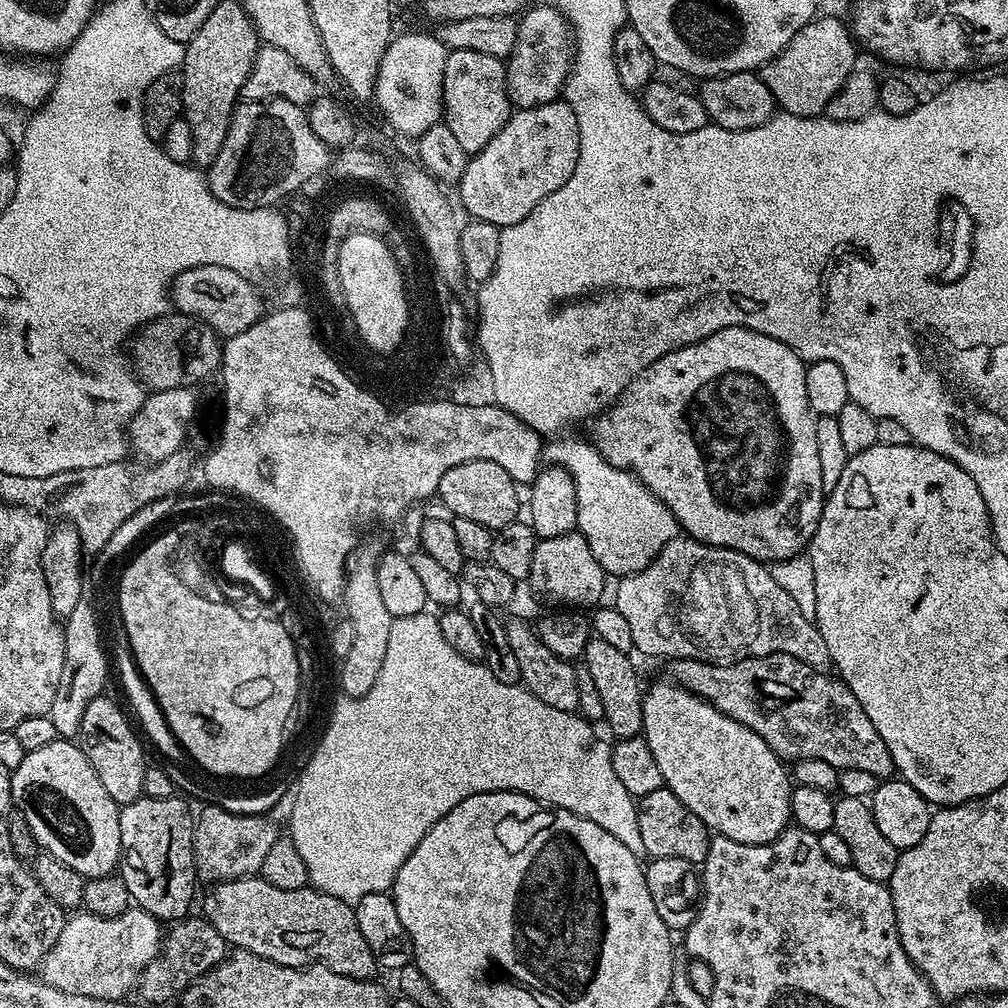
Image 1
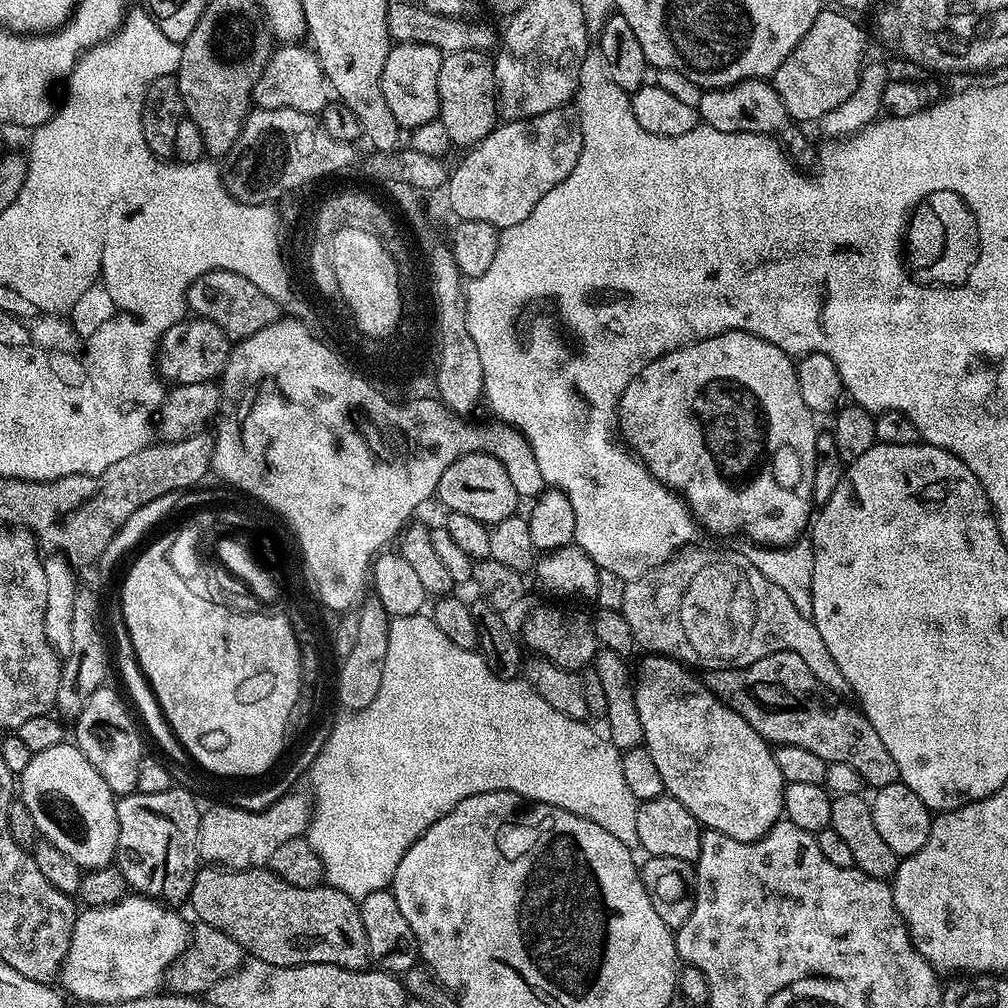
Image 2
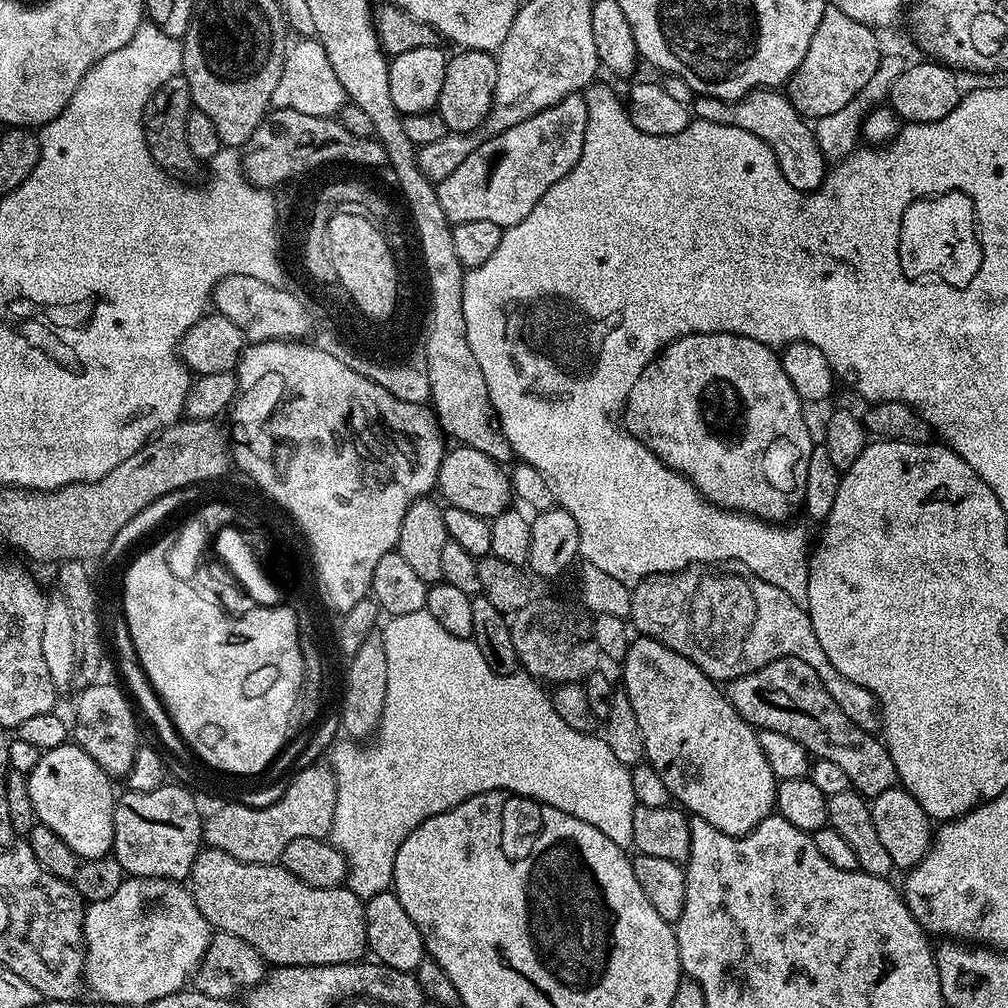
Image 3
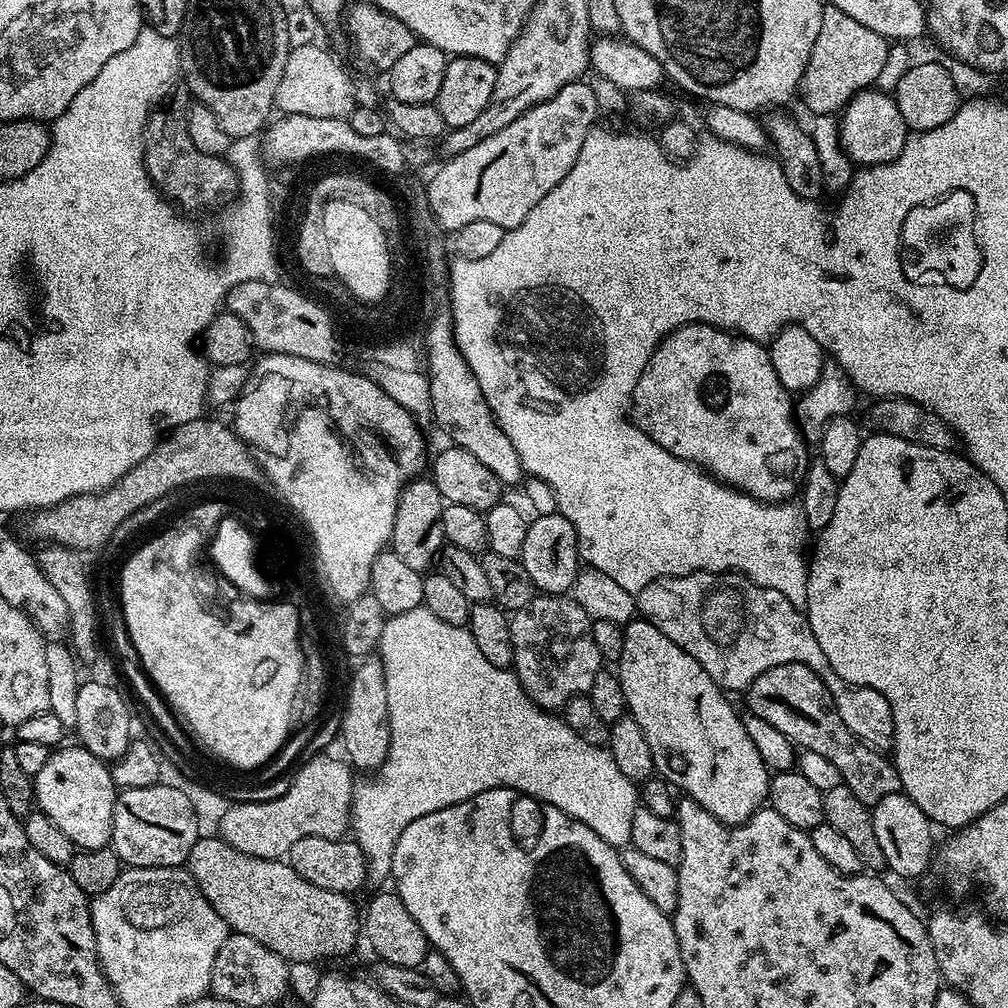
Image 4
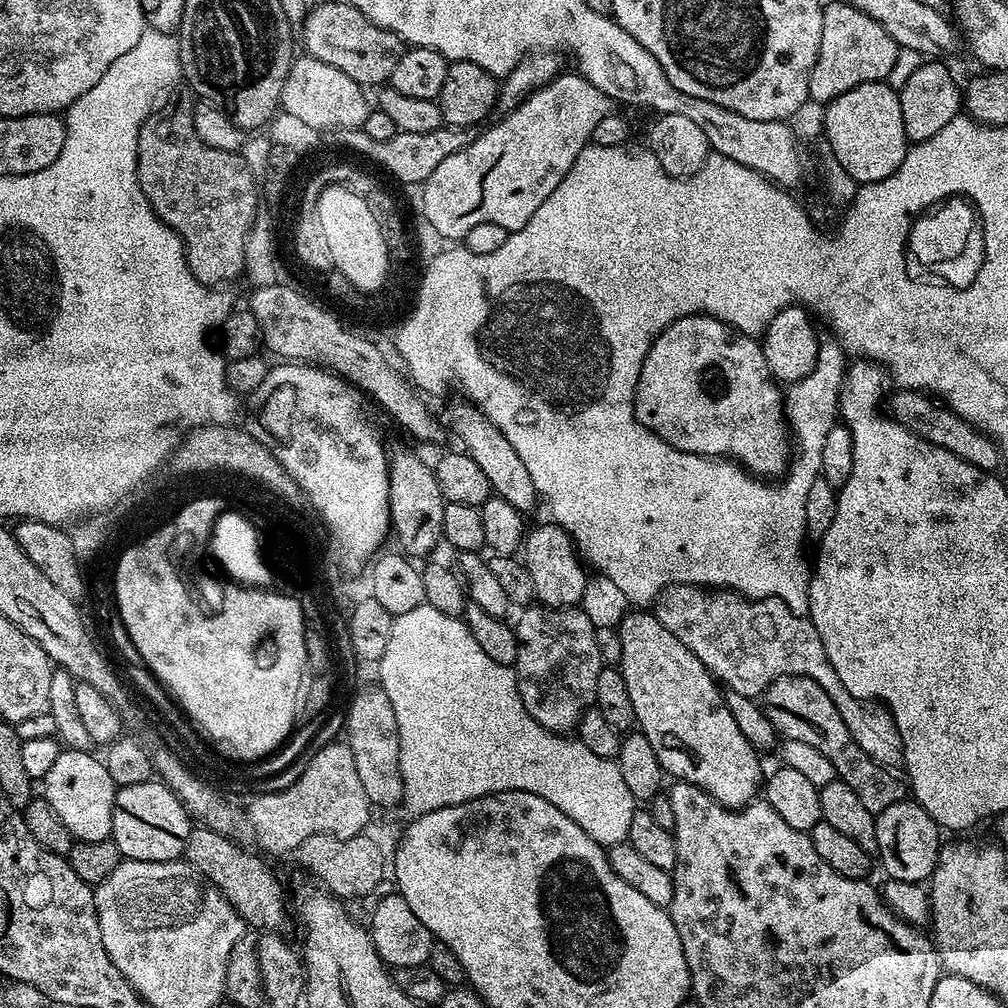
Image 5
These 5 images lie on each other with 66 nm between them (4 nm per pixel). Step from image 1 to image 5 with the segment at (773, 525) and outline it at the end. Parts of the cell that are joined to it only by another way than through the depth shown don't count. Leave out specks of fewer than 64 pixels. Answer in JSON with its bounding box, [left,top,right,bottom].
[634,316,790,478]

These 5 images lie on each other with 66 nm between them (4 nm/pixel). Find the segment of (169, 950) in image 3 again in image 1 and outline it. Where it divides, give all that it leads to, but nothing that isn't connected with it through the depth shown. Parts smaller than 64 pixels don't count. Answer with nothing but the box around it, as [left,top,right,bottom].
[38,906,161,1000]

